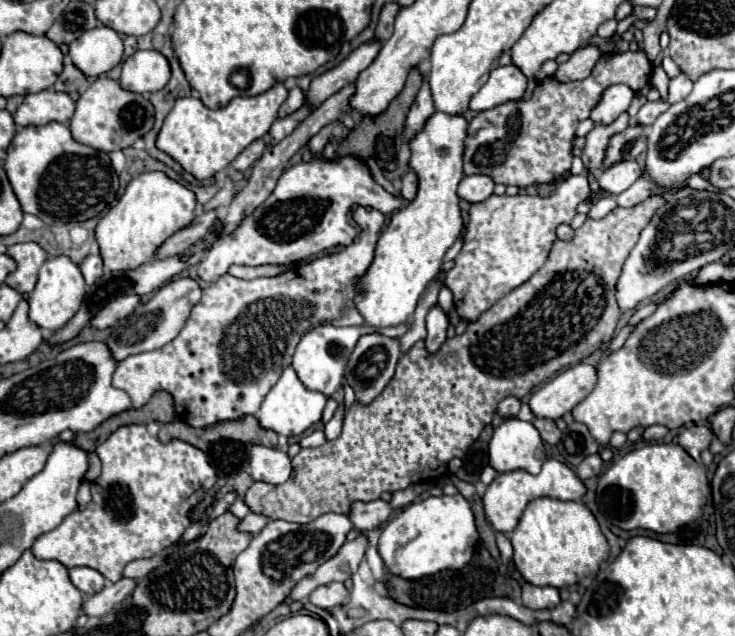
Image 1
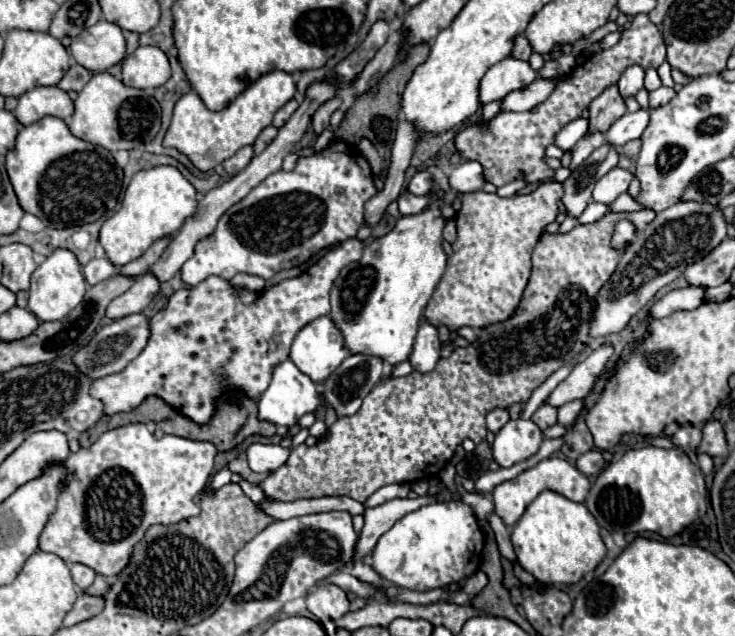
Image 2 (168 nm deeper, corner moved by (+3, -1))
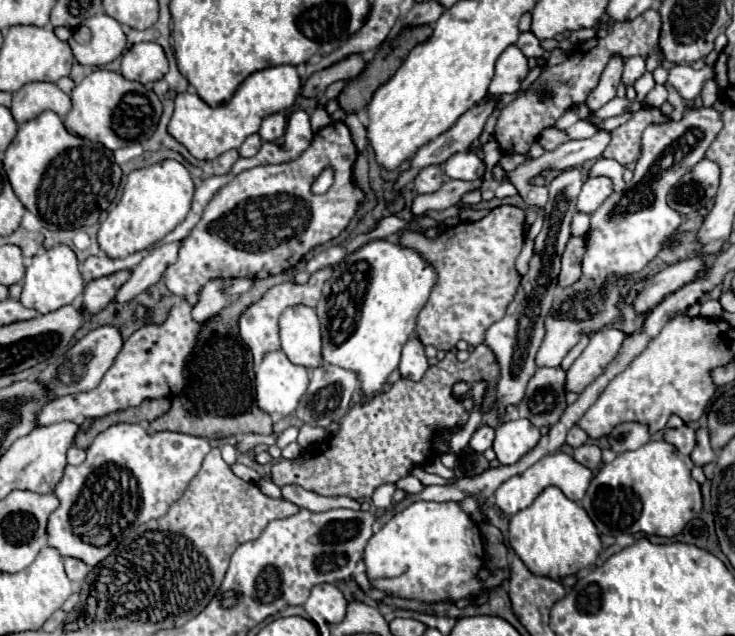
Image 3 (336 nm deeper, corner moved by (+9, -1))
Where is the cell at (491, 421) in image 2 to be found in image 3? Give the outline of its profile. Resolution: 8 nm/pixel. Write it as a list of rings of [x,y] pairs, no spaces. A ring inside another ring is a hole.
[[[480,426],[480,428],[474,432],[472,440],[470,440],[470,448],[476,450],[476,452],[484,452],[484,450],[488,450],[488,448],[492,446],[492,440],[494,440],[494,428],[490,428],[490,426]]]

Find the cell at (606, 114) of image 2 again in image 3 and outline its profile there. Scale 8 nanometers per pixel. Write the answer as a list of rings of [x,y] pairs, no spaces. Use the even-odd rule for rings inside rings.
[[[614,56],[614,58],[608,62],[606,70],[602,72],[602,78],[600,78],[598,86],[596,86],[596,88],[590,92],[590,96],[586,98],[586,106],[588,106],[590,110],[602,108],[602,104],[610,102],[610,100],[616,96],[616,88],[618,88],[620,78],[622,78],[622,68],[624,68],[624,62],[622,62],[622,58],[618,58],[618,56]]]

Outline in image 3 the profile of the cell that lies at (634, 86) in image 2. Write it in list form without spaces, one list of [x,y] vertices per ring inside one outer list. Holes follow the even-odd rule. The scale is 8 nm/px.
[[[634,56],[634,58],[626,60],[626,62],[624,62],[624,72],[622,72],[622,84],[624,84],[624,86],[632,86],[644,72],[646,72],[646,68],[644,68],[644,58]]]

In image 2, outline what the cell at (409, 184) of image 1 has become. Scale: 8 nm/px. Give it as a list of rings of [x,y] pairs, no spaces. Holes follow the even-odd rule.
[[[418,170],[418,172],[412,176],[410,184],[408,184],[408,190],[410,190],[412,194],[416,194],[416,196],[428,194],[432,188],[434,188],[434,178],[432,178],[432,174],[428,174],[428,172],[424,172],[424,170]]]

